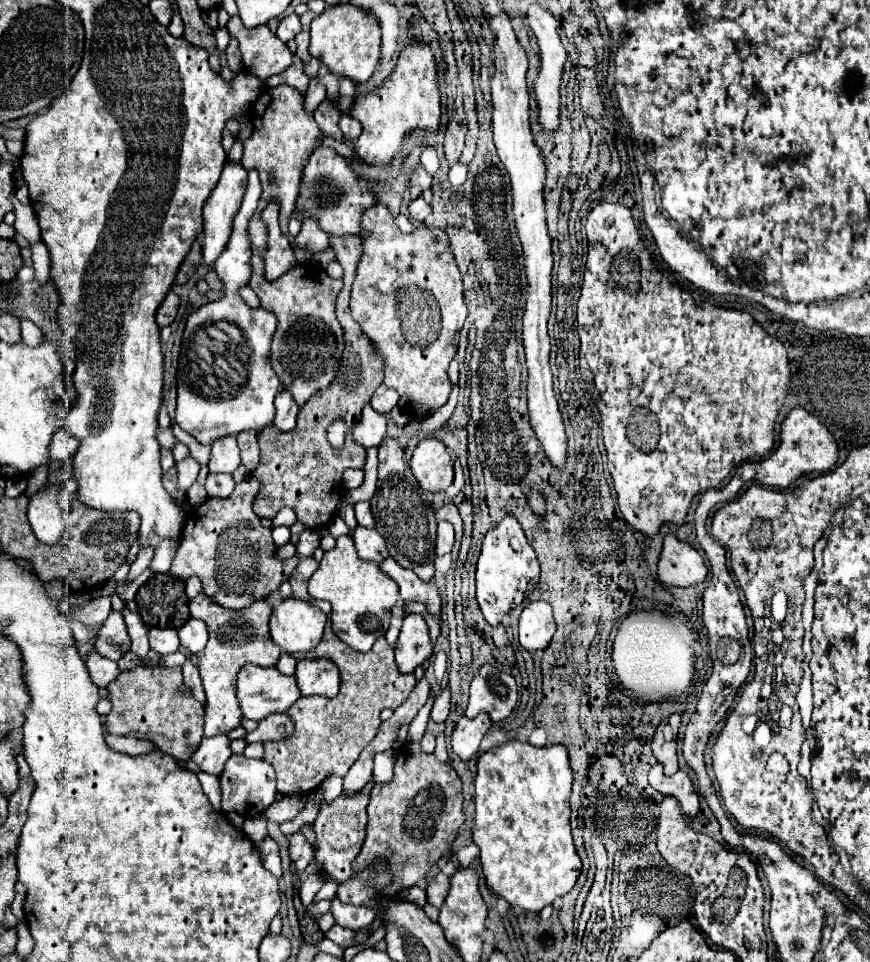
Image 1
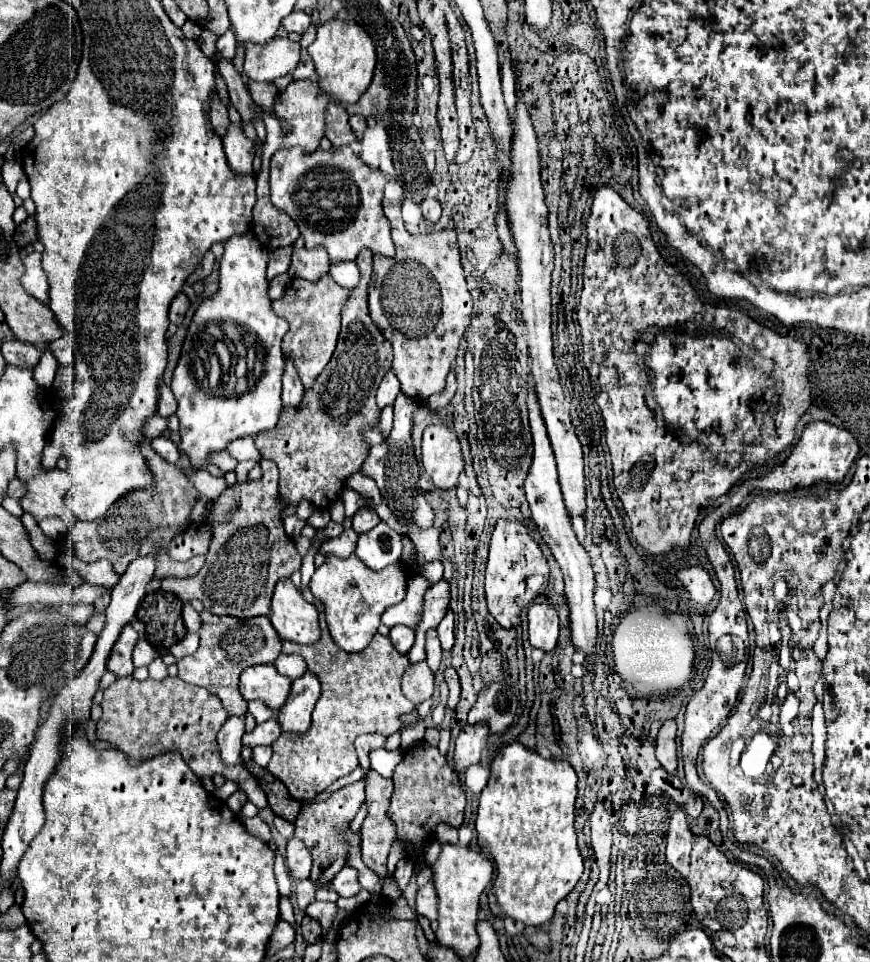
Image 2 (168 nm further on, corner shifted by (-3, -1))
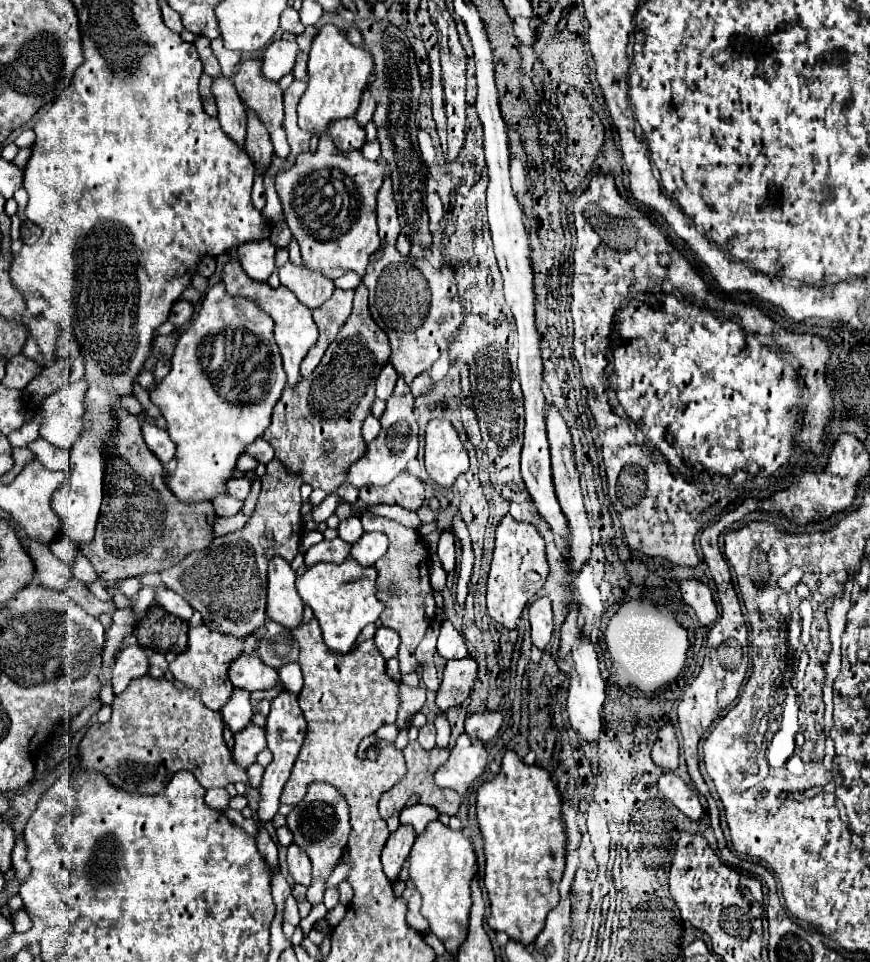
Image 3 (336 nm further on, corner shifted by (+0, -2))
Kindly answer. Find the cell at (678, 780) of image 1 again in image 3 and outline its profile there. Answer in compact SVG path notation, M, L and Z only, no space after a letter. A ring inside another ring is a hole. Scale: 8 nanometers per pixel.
M665 772L661 774L659 778L659 790L661 794L671 800L687 818L691 820L699 820L701 818L701 802L699 802L699 796L679 778L675 776L673 772Z

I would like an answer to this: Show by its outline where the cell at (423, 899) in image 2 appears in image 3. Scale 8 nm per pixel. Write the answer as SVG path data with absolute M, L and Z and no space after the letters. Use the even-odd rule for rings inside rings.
M415 892L415 894L409 898L409 902L407 902L407 918L405 918L405 920L407 920L407 924L409 924L413 930L417 930L417 932L423 934L429 924L425 924L425 918L421 916L419 906L421 906L421 896L419 896L419 892Z

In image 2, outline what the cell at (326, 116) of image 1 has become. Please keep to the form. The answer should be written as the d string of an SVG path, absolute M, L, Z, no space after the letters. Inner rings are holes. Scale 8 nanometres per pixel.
M330 101L326 107L326 137L332 141L334 147L356 141L356 137L352 135L352 129L348 127L348 113L336 101Z

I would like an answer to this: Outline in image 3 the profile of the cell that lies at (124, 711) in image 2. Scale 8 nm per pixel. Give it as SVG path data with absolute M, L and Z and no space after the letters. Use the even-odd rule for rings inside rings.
M147 674L147 676L133 680L133 684L129 684L125 692L115 696L111 708L113 708L111 720L107 724L97 724L95 732L87 732L79 744L81 768L101 772L109 780L109 784L125 792L129 790L129 792L137 792L143 796L147 794L153 796L153 794L159 794L167 786L167 782L171 780L175 772L189 770L205 790L217 788L217 786L225 788L229 782L231 784L243 782L249 786L245 770L237 768L229 756L229 748L223 740L221 714L205 708L197 692L191 692L191 690L181 692L175 688L173 682L165 678L153 678Z

